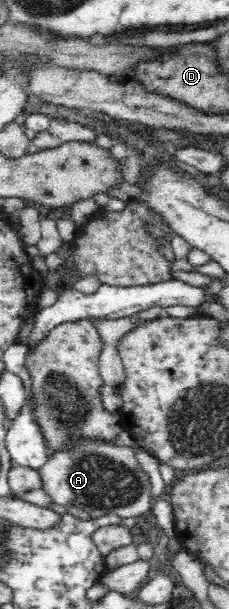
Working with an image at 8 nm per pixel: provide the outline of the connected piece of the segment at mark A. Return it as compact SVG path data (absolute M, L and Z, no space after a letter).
M81 442L77 446L73 446L70 452L57 453L51 455L48 458L47 463L40 469L40 474L42 475L42 480L44 483L44 490L52 497L52 501L58 503L61 506L71 506L88 512L91 518L97 518L103 515L114 514L117 518L136 518L138 516L143 516L151 507L150 501L152 501L151 496L151 484L149 483L149 477L143 472L143 470L138 466L138 462L135 458L134 449L123 447L121 445L98 445L98 443L93 442Z

